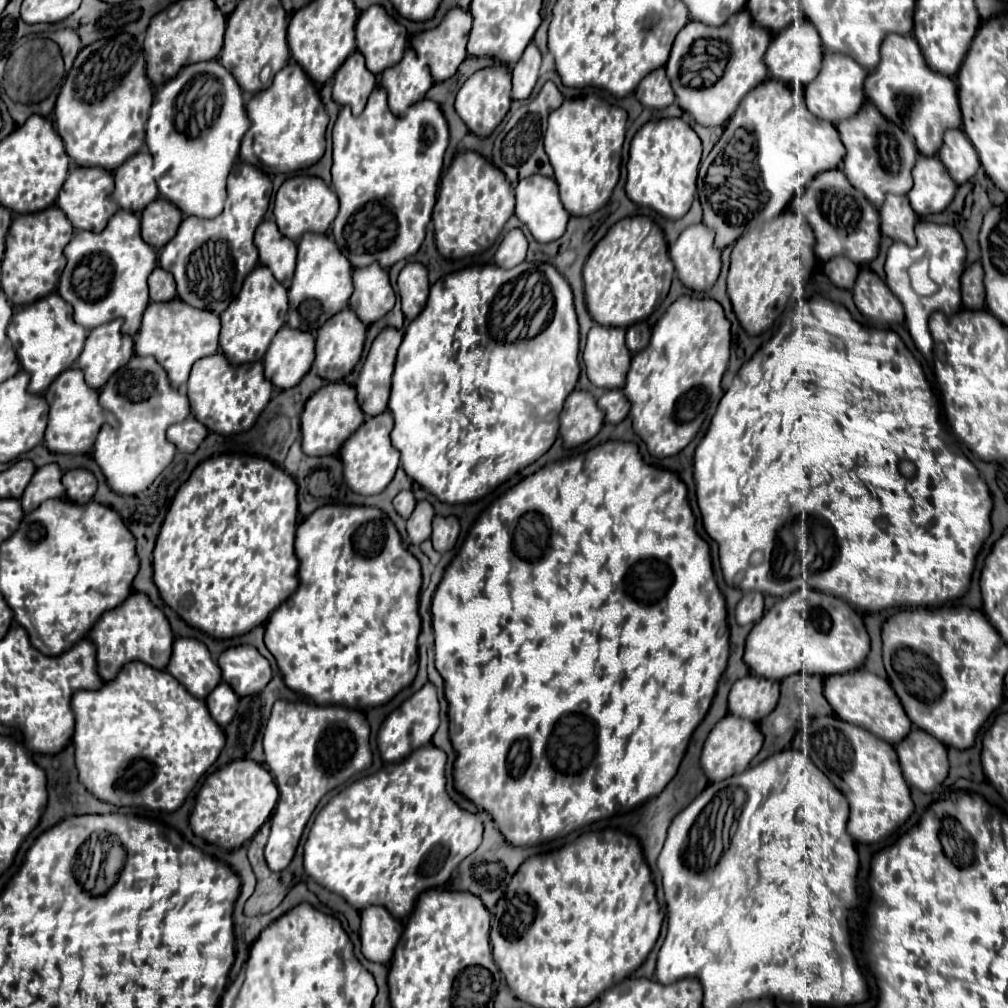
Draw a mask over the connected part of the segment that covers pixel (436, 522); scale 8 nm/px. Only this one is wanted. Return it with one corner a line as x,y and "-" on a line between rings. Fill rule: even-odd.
436,516
432,520
432,542
438,552
446,552
454,546
460,532
456,516

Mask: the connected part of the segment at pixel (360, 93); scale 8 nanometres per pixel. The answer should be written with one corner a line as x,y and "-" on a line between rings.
356,50
336,70
332,98
336,104
340,106
348,104
354,114
360,114
374,88
376,88
376,76
366,68
364,56

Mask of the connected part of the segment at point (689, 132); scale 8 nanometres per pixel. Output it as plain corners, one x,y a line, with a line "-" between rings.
662,118
656,122
646,122
630,142
626,164
628,198
638,206
658,212
664,218
682,218
696,198
696,174
700,156
700,138
682,118

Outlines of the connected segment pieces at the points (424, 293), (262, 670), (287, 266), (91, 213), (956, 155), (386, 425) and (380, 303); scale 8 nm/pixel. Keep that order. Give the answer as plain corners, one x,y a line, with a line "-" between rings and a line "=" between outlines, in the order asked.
408,262
398,276
398,292
402,298
402,312
408,320
414,320
428,298
428,270
420,262
=
248,644
224,650
218,658
218,666
222,670
224,682
228,682
238,696
264,690
272,678
270,662
254,646
=
264,220
256,228
254,244
260,252
260,264
268,266
274,278
288,288
296,268
296,244
290,238
284,238
272,220
=
76,166
68,174
68,178
66,178
66,182
64,182
64,186
58,194
56,204
70,218
70,222
76,230
94,230
94,232
98,232
98,230
104,230
108,218
118,210
118,204
110,198
112,190
114,190
114,178
108,170
=
948,128
944,132
938,158
942,158
946,170
950,170
950,176
956,184
962,184
966,182
966,178
972,178
974,170
978,170
980,166
978,154
968,136
962,132
962,128
=
384,410
382,414
370,416
340,448
338,456
344,466
344,482
358,494
378,494
382,492
390,480
394,478
394,472
398,468
398,450
390,444
390,432
394,426
394,418
390,410
=
378,264
354,268
352,272
354,292
350,296
350,308
364,324
372,324
382,318
394,306
394,290
388,280
388,272

